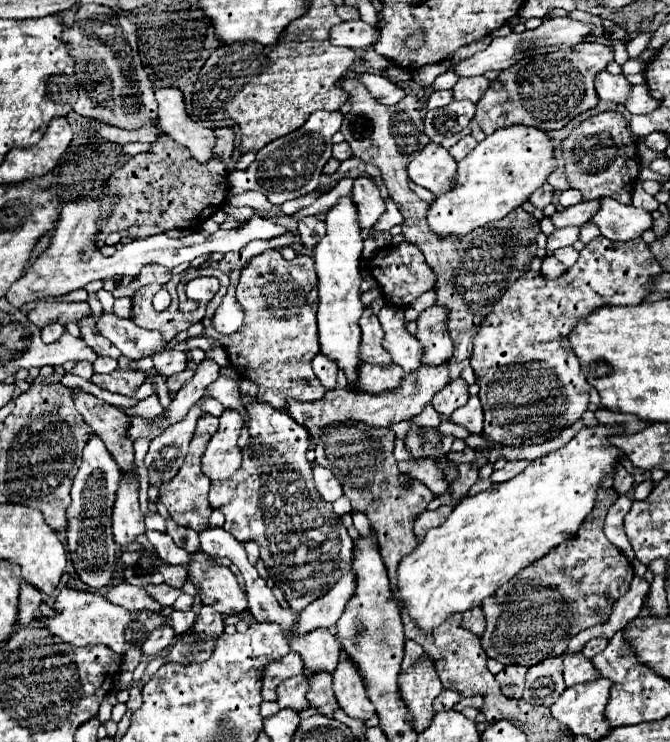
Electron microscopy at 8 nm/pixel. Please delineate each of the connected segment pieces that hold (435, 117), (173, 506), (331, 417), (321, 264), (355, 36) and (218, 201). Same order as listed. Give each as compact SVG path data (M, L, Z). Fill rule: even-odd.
M454 100L448 106L436 108L424 118L424 134L434 144L442 144L444 138L450 138L464 130L474 116L474 104L470 100Z
M202 414L198 418L196 424L196 432L192 436L192 442L188 446L188 456L186 462L182 464L180 472L174 476L174 480L170 480L166 486L160 488L160 502L168 508L170 516L180 524L180 526L190 526L194 530L202 530L202 526L208 524L208 516L212 512L210 504L208 504L208 488L210 488L210 480L202 474L200 470L200 458L206 450L206 442L210 440L210 436L214 434L214 430L218 428L218 418L212 414Z
M442 362L438 366L434 364L422 364L412 372L406 372L400 386L394 390L386 390L380 394L368 394L368 392L358 392L358 390L332 390L326 392L322 400L318 402L290 402L288 406L288 414L302 426L306 426L314 438L318 440L318 434L322 432L322 428L336 424L336 422L344 422L346 418L352 420L360 420L366 422L370 426L392 426L394 422L400 420L408 420L416 414L420 414L424 410L424 406L432 400L432 396L442 390L450 380L450 362Z
M350 196L338 198L338 202L326 212L326 236L314 250L314 262L318 272L318 330L320 330L320 350L338 362L344 368L346 378L354 382L354 370L360 366L358 346L360 346L360 328L358 320L362 316L364 304L360 302L360 224L358 208Z
M362 20L342 22L332 28L330 42L334 46L346 46L346 48L360 52L360 50L370 48L376 42L376 28Z
M224 126L216 128L216 146L214 154L222 158L198 162L192 158L186 146L174 142L168 134L158 134L158 138L150 144L148 152L132 156L124 166L120 166L110 178L108 188L110 192L104 194L106 204L114 204L108 218L98 222L98 230L102 234L120 232L124 240L134 238L148 238L152 234L160 234L164 230L196 230L202 226L214 212L218 212L228 198L228 164L234 150L234 128ZM138 226L138 234L130 238L126 228Z

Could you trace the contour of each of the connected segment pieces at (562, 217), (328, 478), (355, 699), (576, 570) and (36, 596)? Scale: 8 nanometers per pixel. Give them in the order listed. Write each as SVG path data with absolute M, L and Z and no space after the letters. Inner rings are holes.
M598 200L594 202L580 202L580 204L574 204L574 206L568 206L564 210L556 210L550 220L554 222L556 228L562 228L562 226L582 226L590 220L590 216L598 210Z
M314 466L314 482L316 482L316 490L322 496L322 500L334 502L342 496L342 484L334 478L334 474L328 468Z
M344 656L340 658L338 668L332 674L332 682L334 682L336 700L348 716L358 720L368 720L376 716L376 708L366 694L366 686L362 682L360 672Z
M600 488L592 514L582 522L574 538L550 550L550 562L546 562L546 558L532 562L522 568L524 578L522 582L516 582L516 588L514 582L510 582L504 592L482 602L486 616L482 648L490 658L504 666L534 666L550 656L564 654L574 634L604 624L610 618L612 604L628 592L634 578L628 558L604 536L602 530L606 512L616 498L618 492L614 488ZM512 600L516 600L516 604Z
M22 582L20 584L20 618L18 618L18 624L28 624L34 614L38 612L40 604L44 602L44 596L38 588L30 586L28 582Z

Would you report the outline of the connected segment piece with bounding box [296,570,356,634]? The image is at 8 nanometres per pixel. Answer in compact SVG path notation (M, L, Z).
M350 570L324 596L316 598L312 604L308 604L302 610L296 632L306 634L316 628L334 626L338 622L338 618L342 616L354 590L356 590L356 574L354 574L354 570Z

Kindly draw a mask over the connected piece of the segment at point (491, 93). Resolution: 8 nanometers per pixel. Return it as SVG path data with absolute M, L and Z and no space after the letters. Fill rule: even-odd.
M582 42L558 52L526 56L514 66L502 70L500 76L490 82L490 88L478 102L478 114L474 118L484 134L514 124L532 126L544 132L560 130L578 114L598 104L594 76L612 62L614 48L596 42Z

